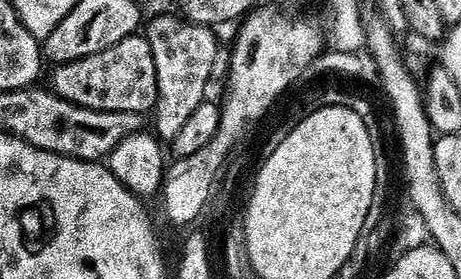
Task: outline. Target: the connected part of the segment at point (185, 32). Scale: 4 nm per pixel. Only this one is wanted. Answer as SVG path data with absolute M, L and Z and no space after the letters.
M186 16L155 17L145 29L147 42L153 47L153 59L157 63L157 87L159 88L159 118L153 121L153 129L164 142L174 142L181 135L189 119L193 119L193 111L208 100L207 88L211 85L211 76L215 73L215 64L219 61L219 41L215 38L216 30L210 25L198 25L187 20Z

